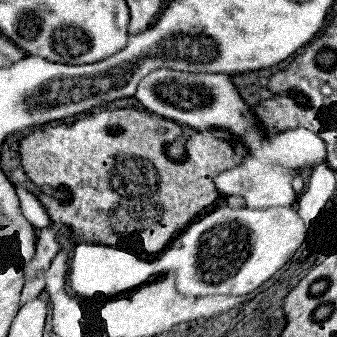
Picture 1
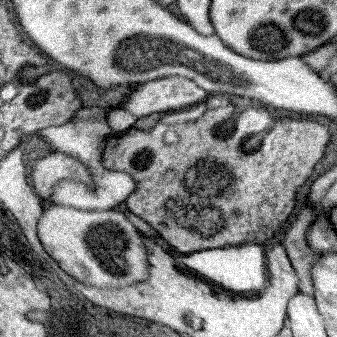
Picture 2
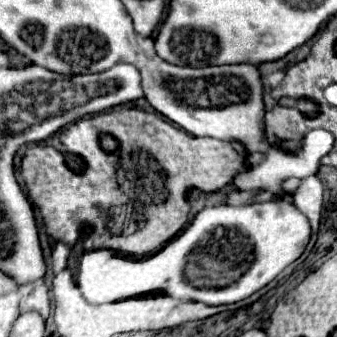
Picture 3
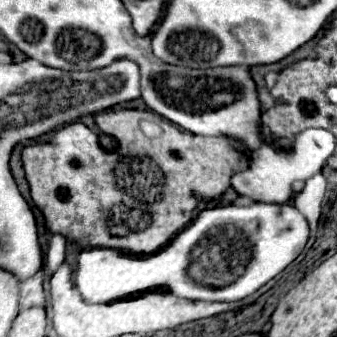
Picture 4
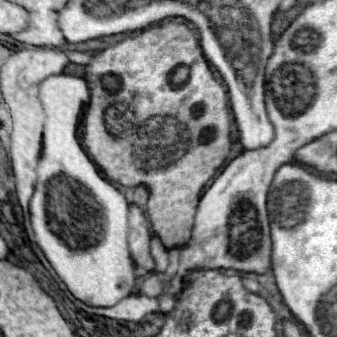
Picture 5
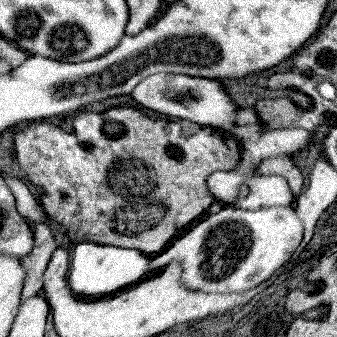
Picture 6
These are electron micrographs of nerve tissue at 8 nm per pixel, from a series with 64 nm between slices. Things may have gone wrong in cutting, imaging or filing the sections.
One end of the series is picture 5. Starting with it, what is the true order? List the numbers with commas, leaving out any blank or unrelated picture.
5, 3, 4, 1, 6, 2

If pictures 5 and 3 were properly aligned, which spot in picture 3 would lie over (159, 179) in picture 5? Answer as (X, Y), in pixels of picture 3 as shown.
(179, 177)

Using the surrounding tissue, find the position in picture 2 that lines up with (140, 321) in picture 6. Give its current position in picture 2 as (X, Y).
(196, 321)

